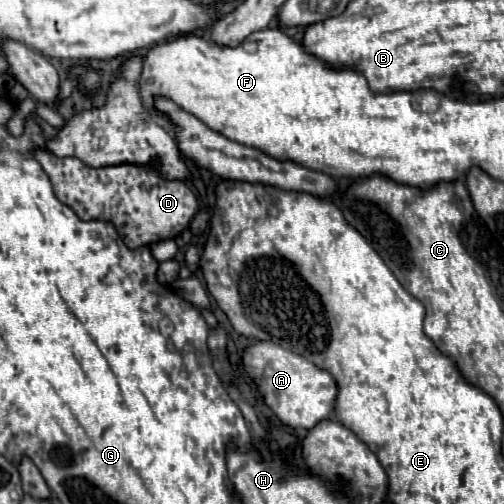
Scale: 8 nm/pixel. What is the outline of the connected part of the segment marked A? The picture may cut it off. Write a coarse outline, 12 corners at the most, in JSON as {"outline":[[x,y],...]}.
{"outline":[[256,340],[242,368],[282,424],[310,430],[338,392],[326,370]]}

